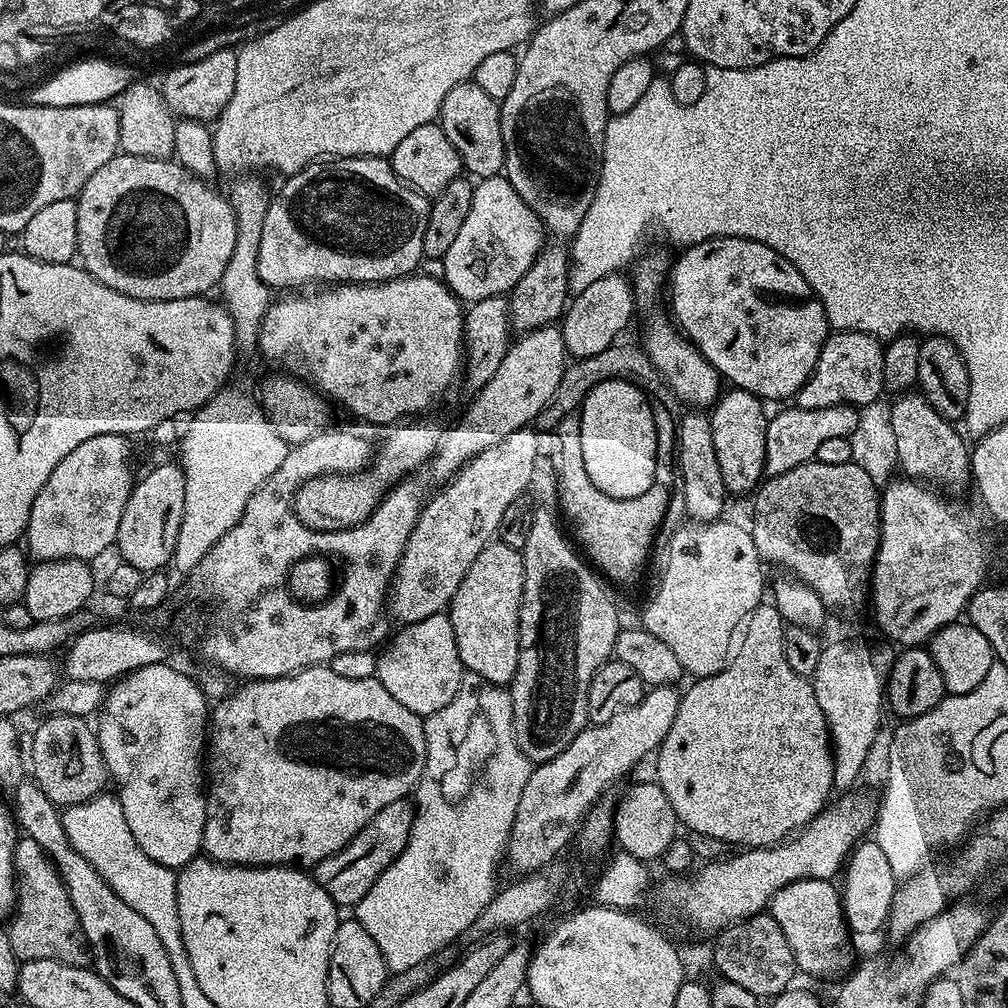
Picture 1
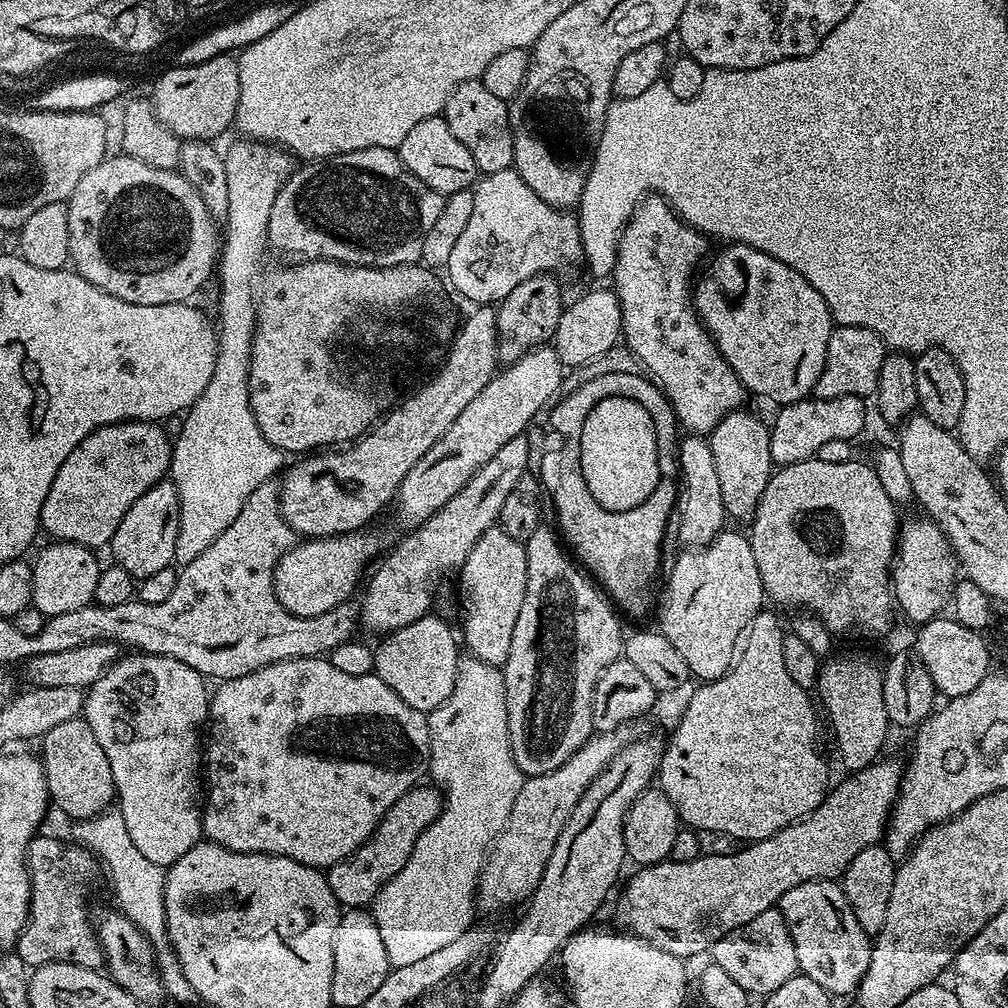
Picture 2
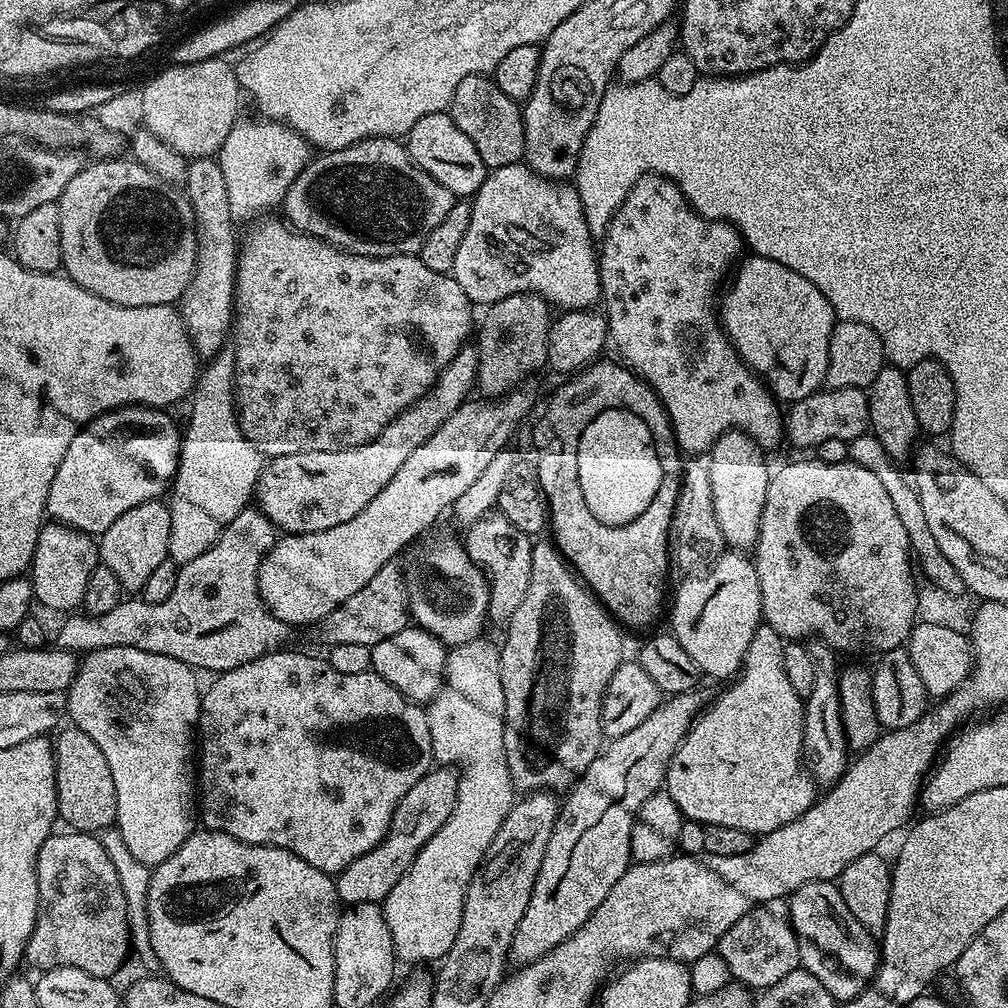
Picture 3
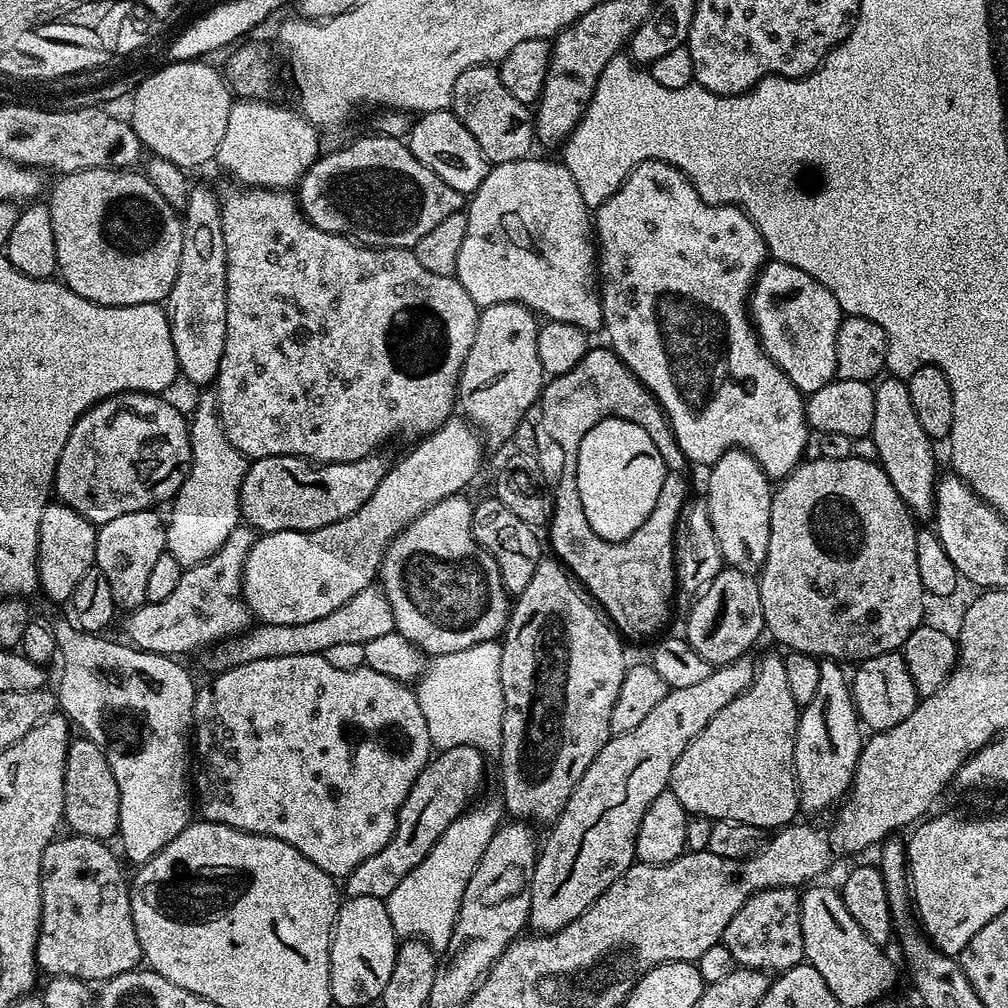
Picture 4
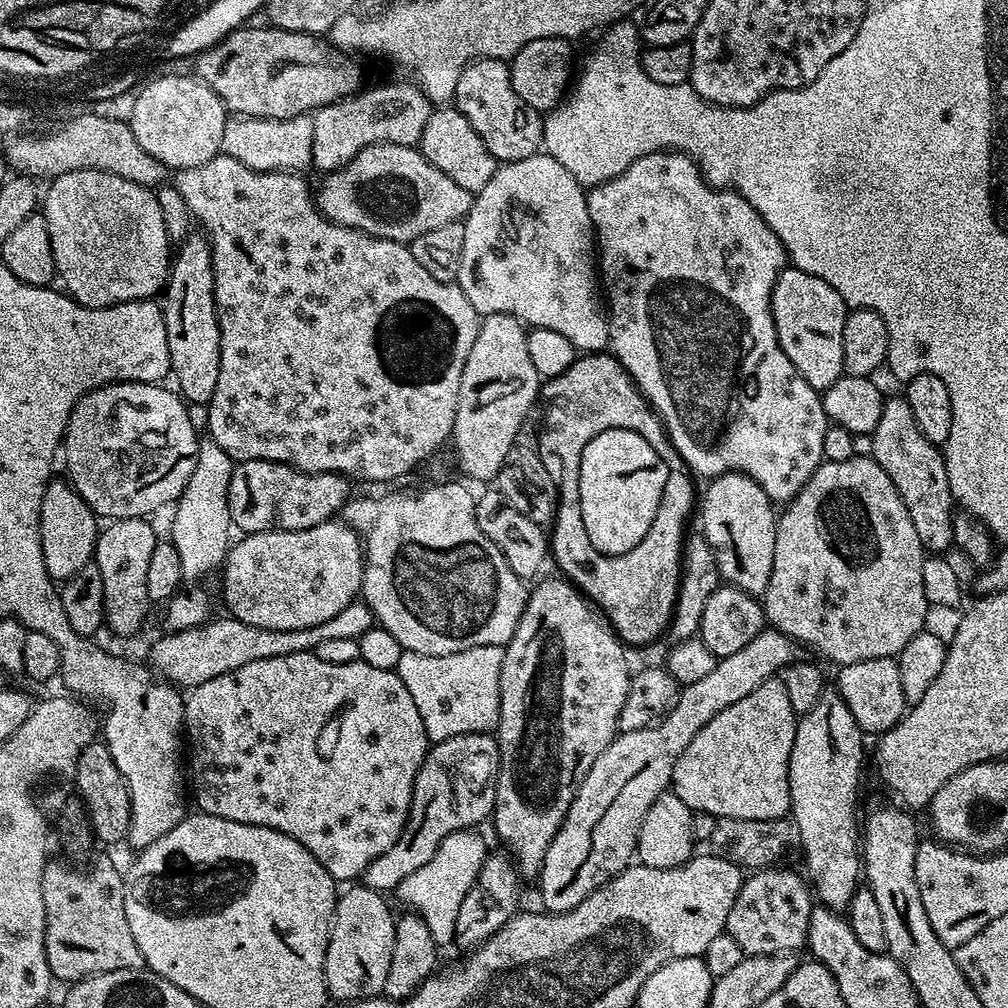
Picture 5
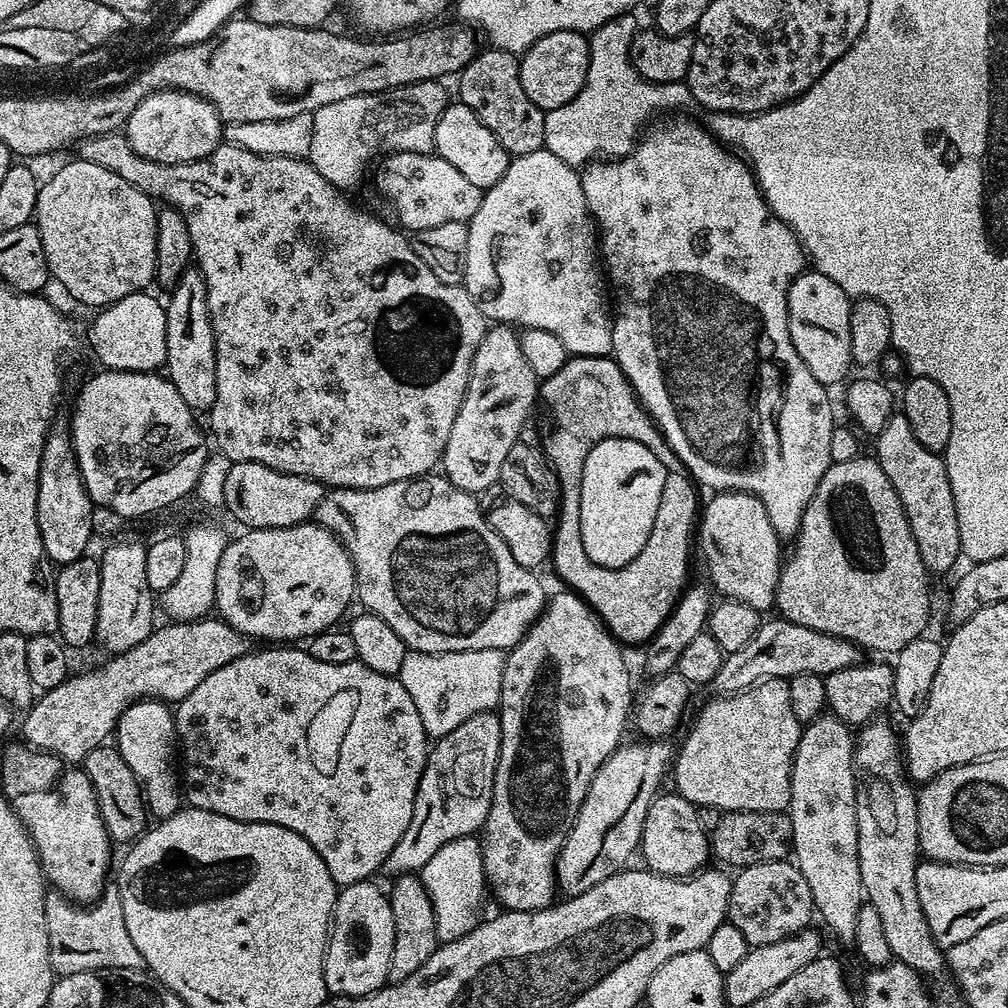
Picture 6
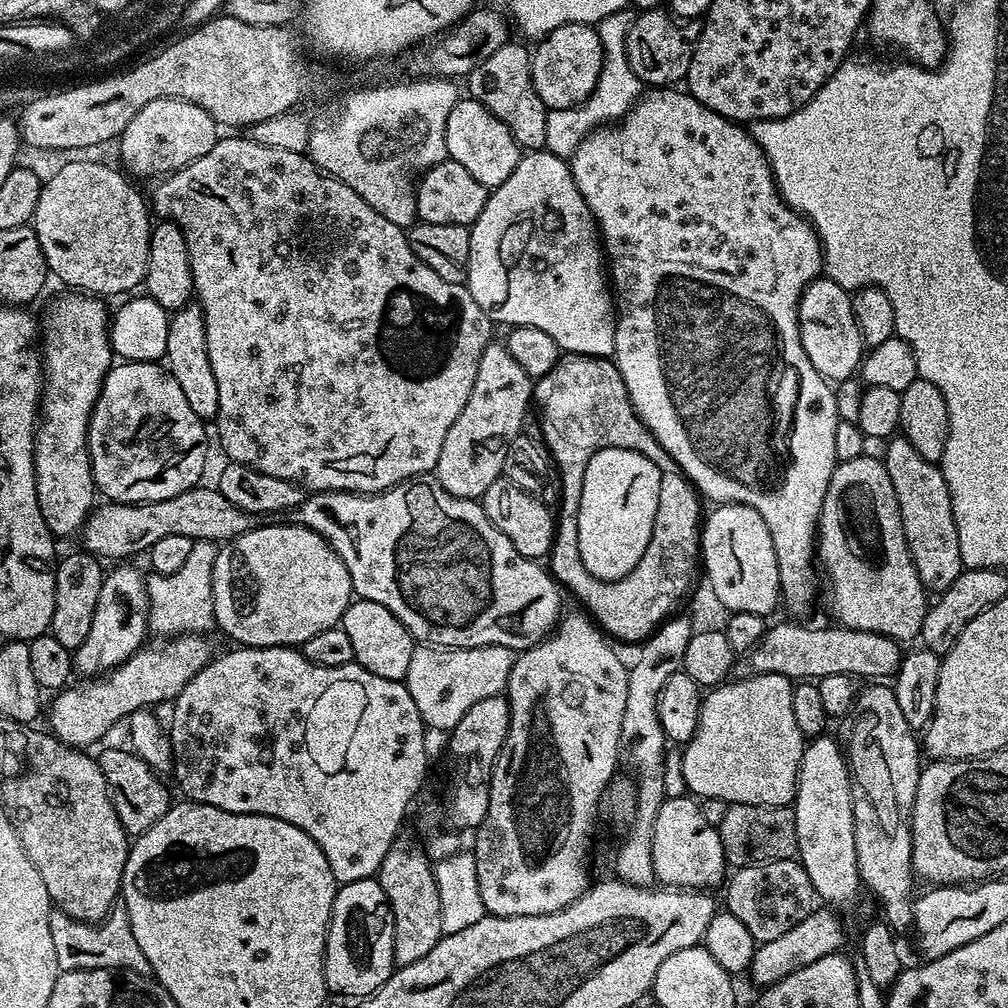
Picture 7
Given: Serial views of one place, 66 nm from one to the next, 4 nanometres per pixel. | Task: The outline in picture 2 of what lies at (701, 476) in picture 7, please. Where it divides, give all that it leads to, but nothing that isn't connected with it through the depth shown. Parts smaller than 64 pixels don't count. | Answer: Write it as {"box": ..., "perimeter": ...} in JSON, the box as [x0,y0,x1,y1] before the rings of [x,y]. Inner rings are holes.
{"box":[610,194,746,434],"perimeter":[[[649,194],[637,204],[636,209],[632,212],[632,217],[624,223],[624,229],[620,234],[620,239],[616,241],[616,264],[612,267],[612,275],[610,277],[610,284],[613,284],[611,284],[611,287],[616,293],[616,297],[620,303],[620,309],[622,310],[622,326],[620,330],[623,343],[627,345],[629,351],[639,360],[639,367],[643,369],[651,379],[655,380],[656,383],[660,385],[662,391],[667,394],[668,401],[671,402],[672,409],[676,412],[679,427],[681,429],[688,428],[684,430],[692,434],[711,434],[714,430],[714,426],[718,426],[718,422],[722,422],[722,418],[726,418],[726,414],[745,407],[744,396],[746,397],[746,389],[743,382],[738,378],[738,374],[734,374],[732,367],[720,356],[718,346],[712,341],[712,336],[704,329],[704,324],[696,316],[694,275],[692,276],[692,271],[694,271],[696,267],[698,267],[697,269],[701,267],[700,259],[702,259],[704,255],[706,255],[705,257],[709,255],[708,244],[710,244],[709,237],[697,232],[696,229],[690,225],[685,224],[684,221],[677,216],[676,211],[672,209],[671,204],[669,204],[664,197]]]}

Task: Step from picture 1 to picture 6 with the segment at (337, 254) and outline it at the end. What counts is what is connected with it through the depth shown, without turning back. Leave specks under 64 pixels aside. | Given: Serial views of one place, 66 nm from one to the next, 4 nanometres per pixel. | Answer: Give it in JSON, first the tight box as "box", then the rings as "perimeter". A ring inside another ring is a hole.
{"box":[376,153,485,233],"perimeter":[[[394,153],[385,155],[379,164],[380,169],[376,172],[376,186],[392,203],[392,208],[396,211],[395,223],[409,233],[430,230],[430,226],[442,226],[445,222],[467,224],[474,218],[474,214],[478,214],[478,206],[482,206],[485,189],[474,186],[474,182],[468,181],[455,166],[450,166],[446,158],[426,153]]]}

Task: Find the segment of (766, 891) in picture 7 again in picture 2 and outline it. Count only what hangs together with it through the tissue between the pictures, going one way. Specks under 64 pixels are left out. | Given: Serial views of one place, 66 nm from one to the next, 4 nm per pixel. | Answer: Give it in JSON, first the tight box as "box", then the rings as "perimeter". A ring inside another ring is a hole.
{"box":[710,907,800,998],"perimeter":[[[779,907],[762,910],[762,914],[750,918],[746,926],[738,926],[718,938],[710,949],[710,960],[726,970],[742,990],[757,998],[769,996],[800,972],[798,954],[794,954],[794,938],[790,938],[786,918],[782,918]]]}

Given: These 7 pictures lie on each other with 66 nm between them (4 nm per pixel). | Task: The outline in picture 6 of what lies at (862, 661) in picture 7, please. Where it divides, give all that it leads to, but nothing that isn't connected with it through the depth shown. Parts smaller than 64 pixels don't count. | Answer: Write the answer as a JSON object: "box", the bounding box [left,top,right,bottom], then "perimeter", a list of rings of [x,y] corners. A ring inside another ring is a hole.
{"box":[710,618,862,696],"perimeter":[[[783,618],[775,619],[765,619],[754,638],[746,642],[746,646],[738,646],[738,650],[725,655],[722,666],[718,666],[718,674],[714,674],[710,685],[716,696],[733,696],[747,688],[753,688],[762,680],[787,681],[789,676],[798,674],[818,674],[826,677],[834,674],[834,670],[861,663],[862,649],[854,642],[834,638],[806,626],[798,626]]]}

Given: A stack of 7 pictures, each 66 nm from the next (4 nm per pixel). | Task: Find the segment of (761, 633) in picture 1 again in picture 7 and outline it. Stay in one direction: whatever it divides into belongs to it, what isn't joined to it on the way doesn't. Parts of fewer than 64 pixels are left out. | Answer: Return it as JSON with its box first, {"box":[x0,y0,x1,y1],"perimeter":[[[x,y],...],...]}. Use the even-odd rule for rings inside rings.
{"box":[680,672,806,807],"perimeter":[[[757,672],[745,680],[733,679],[703,693],[698,730],[683,745],[680,765],[685,789],[700,800],[721,800],[728,805],[748,803],[762,807],[786,807],[796,799],[796,779],[806,738],[794,719],[793,681],[782,674]]]}

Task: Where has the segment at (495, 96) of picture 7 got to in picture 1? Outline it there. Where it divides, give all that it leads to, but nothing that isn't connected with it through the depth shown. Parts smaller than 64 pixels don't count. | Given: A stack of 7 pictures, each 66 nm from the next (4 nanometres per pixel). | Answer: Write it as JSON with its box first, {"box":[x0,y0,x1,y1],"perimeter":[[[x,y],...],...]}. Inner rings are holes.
{"box":[438,82,504,178],"perimeter":[[[465,82],[454,86],[440,107],[438,117],[440,128],[454,142],[454,150],[458,150],[464,159],[463,171],[476,178],[499,176],[504,170],[504,139],[500,125],[500,105],[490,94],[485,94],[482,86],[475,82]]]}

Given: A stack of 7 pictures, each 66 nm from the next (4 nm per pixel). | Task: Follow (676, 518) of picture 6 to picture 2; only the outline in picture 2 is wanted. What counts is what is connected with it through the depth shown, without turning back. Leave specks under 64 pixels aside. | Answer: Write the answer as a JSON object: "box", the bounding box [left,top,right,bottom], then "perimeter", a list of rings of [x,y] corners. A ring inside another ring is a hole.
{"box":[538,372,682,617],"perimeter":[[[638,372],[604,373],[582,380],[569,396],[561,395],[547,413],[542,448],[556,448],[556,452],[539,453],[538,479],[547,499],[548,496],[552,499],[552,508],[560,523],[559,535],[571,555],[582,565],[583,571],[603,589],[609,601],[625,617],[644,616],[652,608],[652,583],[660,568],[664,531],[667,528],[669,531],[670,517],[676,511],[677,481],[661,478],[656,483],[656,489],[638,506],[621,512],[607,512],[584,485],[584,475],[580,469],[580,431],[586,422],[586,414],[590,414],[602,398],[630,398],[638,402],[638,406],[644,406],[646,414],[650,414],[650,422],[654,422],[655,445],[664,448],[664,460],[672,464],[672,448],[680,450],[682,439],[676,412],[660,385],[647,375]]]}

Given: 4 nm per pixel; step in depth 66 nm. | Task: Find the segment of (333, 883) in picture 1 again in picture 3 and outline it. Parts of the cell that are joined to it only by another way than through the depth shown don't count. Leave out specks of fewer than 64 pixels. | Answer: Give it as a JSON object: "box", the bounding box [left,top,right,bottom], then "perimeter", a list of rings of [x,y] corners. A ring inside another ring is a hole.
{"box":[335,766,459,906],"perimeter":[[[436,766],[429,770],[410,790],[406,790],[406,798],[398,802],[394,810],[394,818],[390,818],[388,832],[384,840],[374,850],[354,858],[350,866],[346,866],[341,872],[335,873],[336,897],[340,899],[341,905],[351,906],[354,904],[380,904],[398,886],[398,878],[410,870],[418,850],[442,830],[446,818],[456,805],[458,794],[459,775],[451,767]]]}

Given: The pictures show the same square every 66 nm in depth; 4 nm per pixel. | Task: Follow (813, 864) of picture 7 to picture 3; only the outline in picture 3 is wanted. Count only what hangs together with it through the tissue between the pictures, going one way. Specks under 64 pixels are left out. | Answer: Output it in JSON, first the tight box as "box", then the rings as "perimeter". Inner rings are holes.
{"box":[804,638,850,786],"perimeter":[[[815,638],[807,641],[806,647],[810,658],[814,658],[814,690],[810,690],[804,706],[804,763],[817,785],[831,786],[850,763],[850,749],[840,717],[838,656],[829,644]]]}

